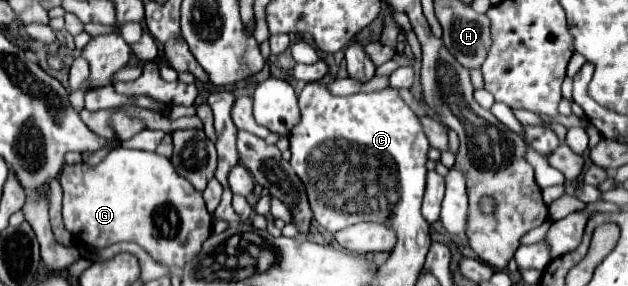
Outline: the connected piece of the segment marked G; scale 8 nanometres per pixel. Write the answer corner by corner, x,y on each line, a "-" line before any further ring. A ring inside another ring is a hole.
117,147
97,165
65,165
61,187
65,229
93,249
133,241
157,263
183,269
211,235
213,217
203,205
201,193
175,173
167,157
157,153

